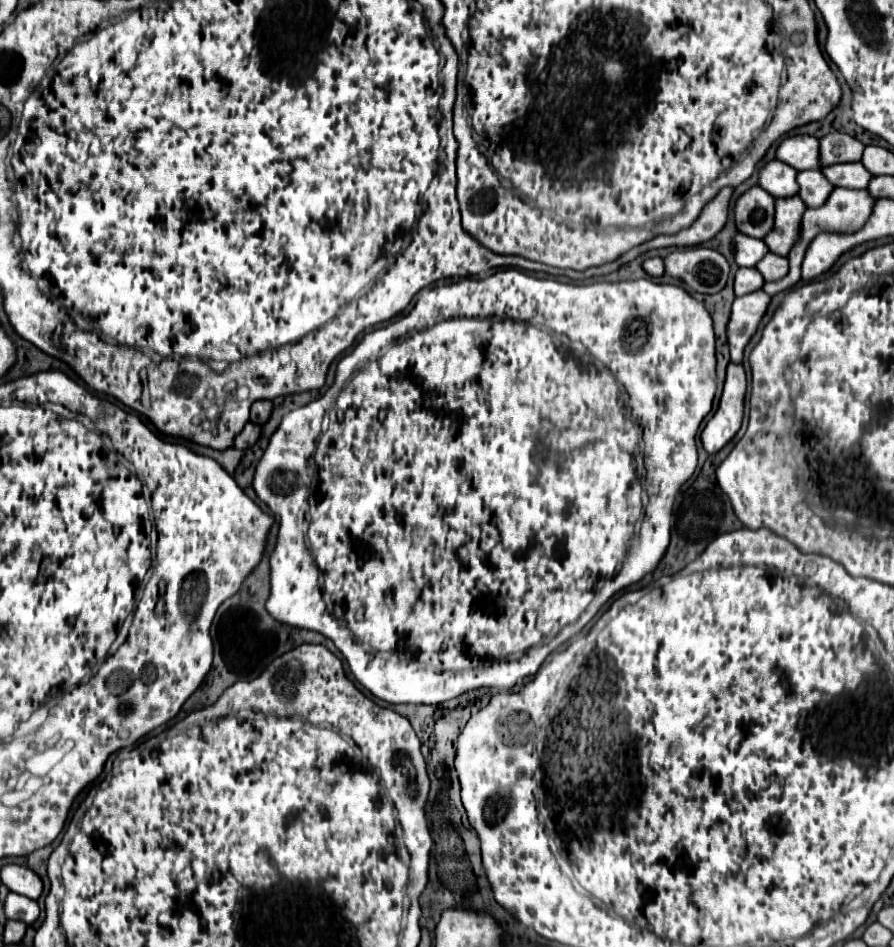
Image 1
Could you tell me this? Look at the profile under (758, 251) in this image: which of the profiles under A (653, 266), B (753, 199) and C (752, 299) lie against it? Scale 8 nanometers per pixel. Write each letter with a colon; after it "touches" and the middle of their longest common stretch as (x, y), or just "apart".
A: apart
B: touches (751, 236)
C: apart

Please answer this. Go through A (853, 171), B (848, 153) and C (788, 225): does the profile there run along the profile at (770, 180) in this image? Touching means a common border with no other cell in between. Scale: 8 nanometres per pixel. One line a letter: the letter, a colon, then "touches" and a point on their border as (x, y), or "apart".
A: apart
B: apart
C: touches (786, 196)

